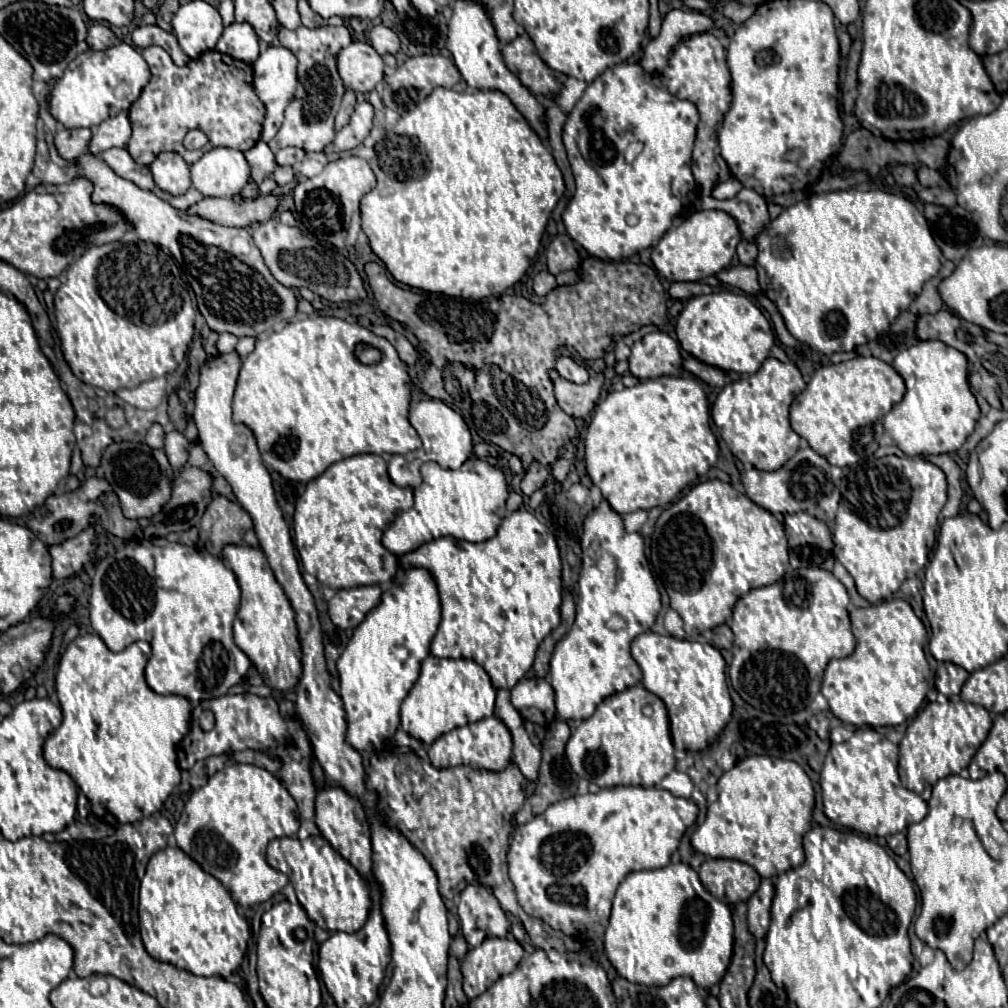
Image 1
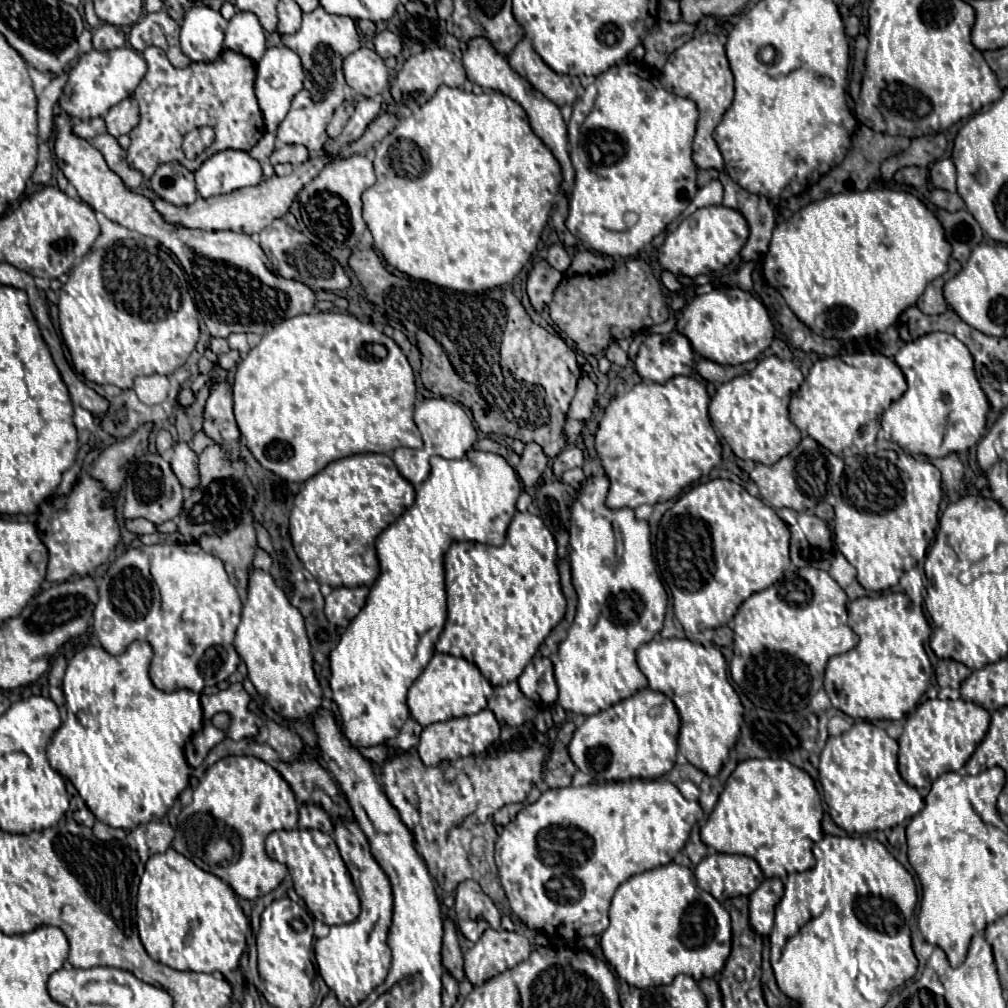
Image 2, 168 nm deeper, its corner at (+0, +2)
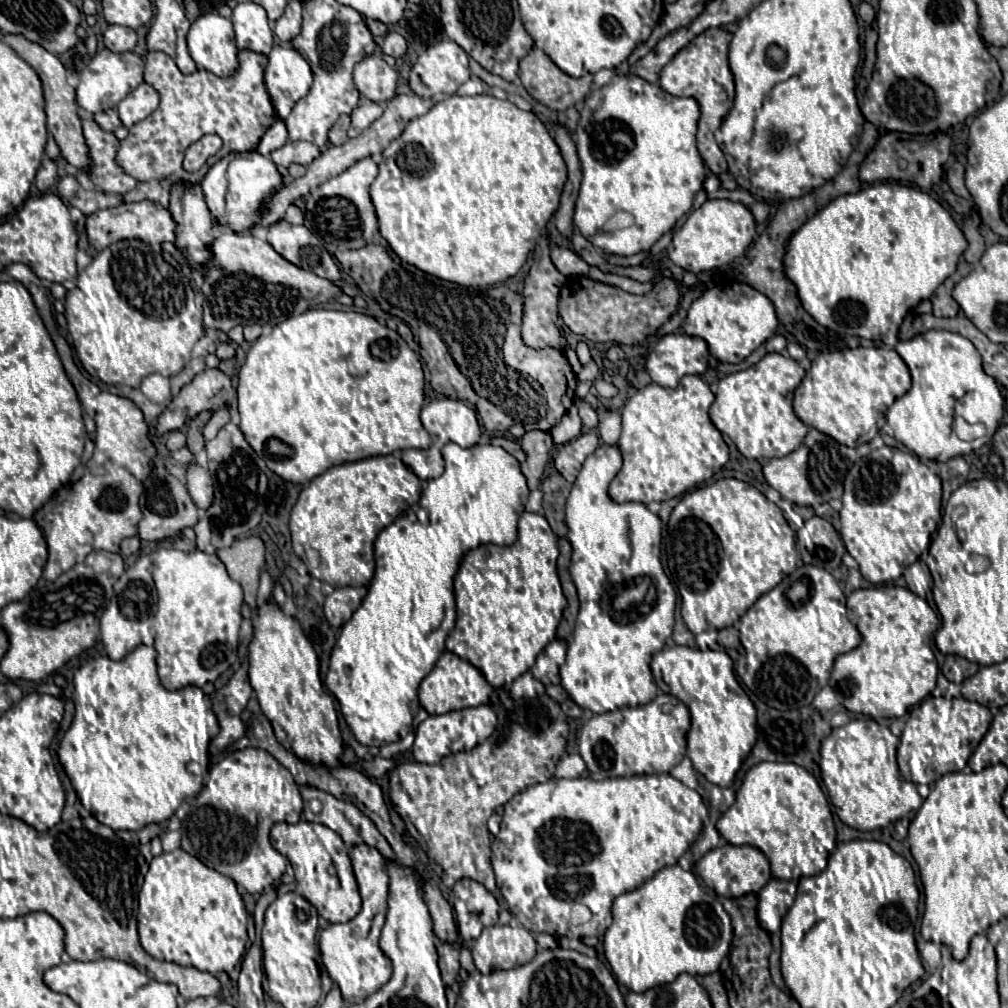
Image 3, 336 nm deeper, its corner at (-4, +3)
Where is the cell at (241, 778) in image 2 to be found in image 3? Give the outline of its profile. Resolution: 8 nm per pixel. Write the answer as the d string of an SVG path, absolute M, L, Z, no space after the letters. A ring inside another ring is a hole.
M254 747L234 751L210 769L208 783L190 805L182 821L182 849L256 895L276 883L288 863L270 845L272 825L280 821L298 823L300 815L302 797L298 785L270 753Z

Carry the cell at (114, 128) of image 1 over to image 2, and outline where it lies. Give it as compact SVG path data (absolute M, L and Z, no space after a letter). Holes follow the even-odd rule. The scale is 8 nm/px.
M130 96L126 100L122 100L120 104L116 104L114 108L108 110L108 114L104 116L106 120L106 128L112 136L122 136L128 134L140 120L140 112L138 112L138 102Z

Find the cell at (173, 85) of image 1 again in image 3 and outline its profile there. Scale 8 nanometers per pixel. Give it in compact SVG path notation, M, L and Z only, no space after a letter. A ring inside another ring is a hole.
M154 51L146 55L144 81L158 91L160 105L144 121L130 127L128 137L120 143L118 165L138 181L138 185L124 195L124 201L150 199L168 207L172 183L202 181L210 163L196 173L188 173L182 167L182 159L188 145L206 133L216 133L222 139L220 157L232 151L254 151L258 147L262 135L276 119L276 111L264 87L264 67L268 59L262 53L240 51L238 63L238 69L230 77L218 77L202 67L184 75L166 53Z

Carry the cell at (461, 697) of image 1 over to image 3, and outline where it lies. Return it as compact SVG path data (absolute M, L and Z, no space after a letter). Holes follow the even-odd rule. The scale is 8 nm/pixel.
M444 651L434 665L434 669L424 677L424 681L418 687L418 697L420 705L430 713L430 715L442 715L450 713L456 709L466 709L466 707L478 707L486 705L494 693L494 687L486 683L484 675L468 661L460 659L458 655Z

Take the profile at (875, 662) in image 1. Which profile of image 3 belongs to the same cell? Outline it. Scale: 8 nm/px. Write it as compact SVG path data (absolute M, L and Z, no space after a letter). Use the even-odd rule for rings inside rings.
M894 585L858 589L847 598L846 607L848 619L862 633L862 643L854 651L848 651L834 661L830 687L834 689L840 705L844 705L852 713L862 713L872 719L902 717L912 705L923 701L936 687L938 663L928 643L939 627L938 615L924 599L920 599L918 595L914 595L904 587Z

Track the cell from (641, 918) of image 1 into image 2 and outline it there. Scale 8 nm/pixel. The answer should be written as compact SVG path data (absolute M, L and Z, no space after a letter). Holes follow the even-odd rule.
M674 862L620 884L608 916L609 926L600 936L600 946L606 962L630 986L670 984L676 974L688 974L694 980L712 978L724 968L731 952L730 914L712 894L696 886L692 870Z

